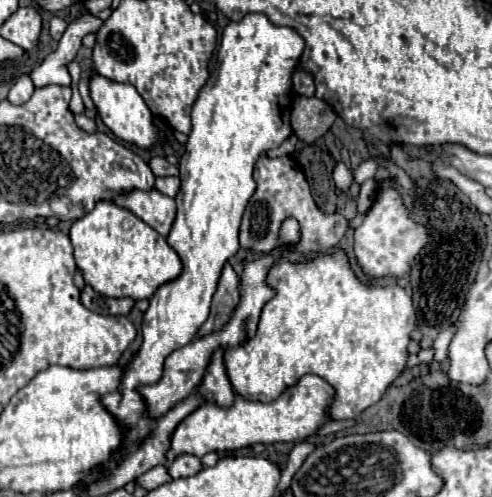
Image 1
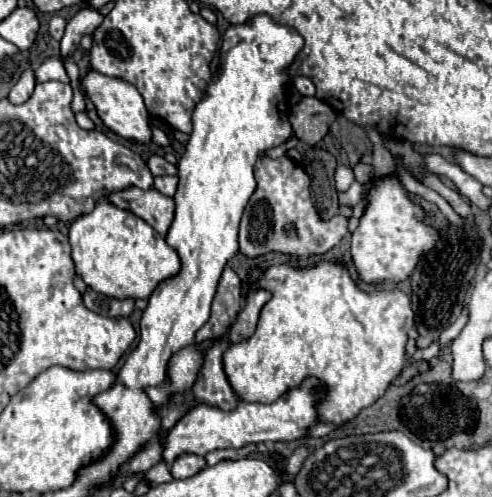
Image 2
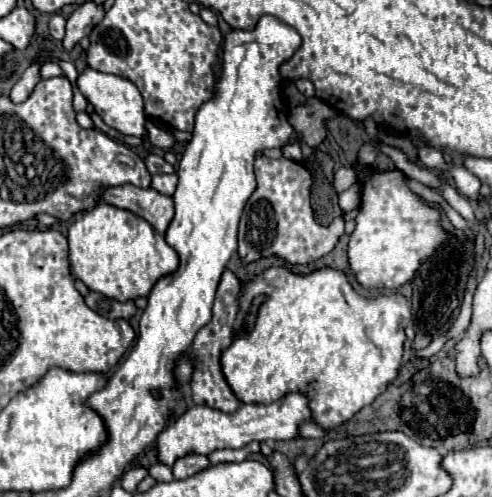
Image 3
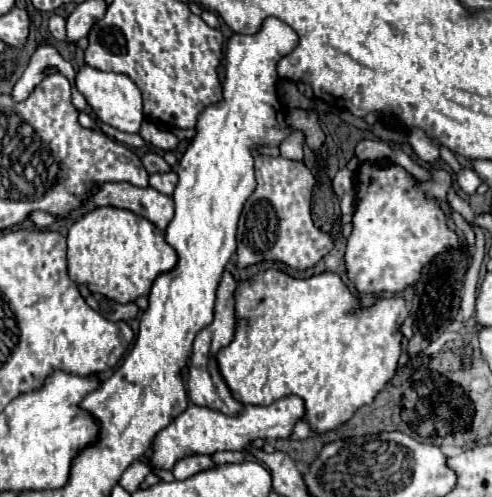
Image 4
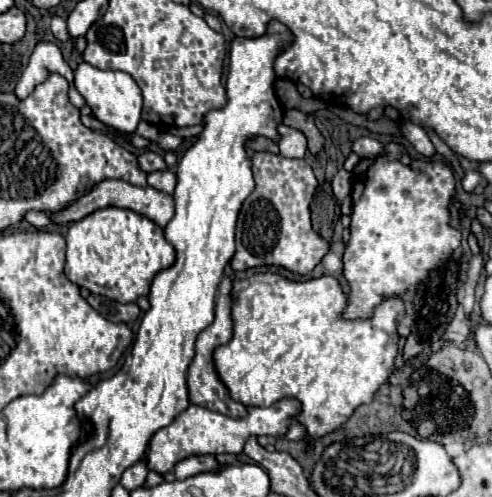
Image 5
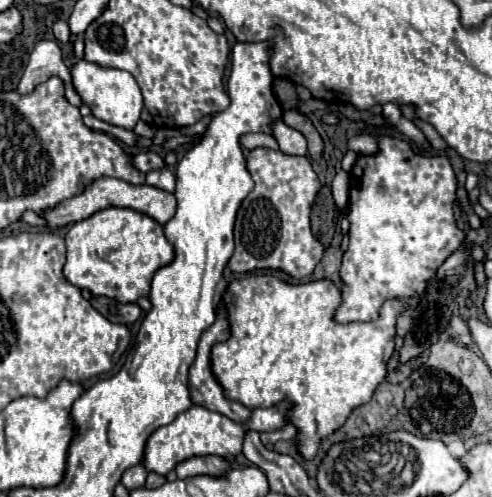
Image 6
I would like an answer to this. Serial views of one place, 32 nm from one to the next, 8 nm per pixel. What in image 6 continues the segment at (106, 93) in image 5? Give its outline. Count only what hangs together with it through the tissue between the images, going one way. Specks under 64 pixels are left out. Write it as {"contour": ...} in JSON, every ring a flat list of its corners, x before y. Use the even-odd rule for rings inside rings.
{"contour":[[78,60,70,68,70,74,72,74,74,90,82,98,82,104,86,104,96,118,122,126,122,128,130,128,130,130,134,128,134,124,138,122,140,112,144,108,144,102,142,102,140,88,130,72,124,72,118,68,104,68,94,62,88,62,88,60]]}

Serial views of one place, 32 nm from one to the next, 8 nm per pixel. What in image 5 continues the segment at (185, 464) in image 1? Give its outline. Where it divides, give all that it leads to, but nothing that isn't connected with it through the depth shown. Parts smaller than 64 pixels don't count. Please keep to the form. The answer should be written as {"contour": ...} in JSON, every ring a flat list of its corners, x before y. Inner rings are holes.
{"contour":[[190,456,186,460,182,460,180,464,176,464,174,474,178,480,186,480,190,476,202,474,202,472,218,472,222,466,216,460,216,456]]}

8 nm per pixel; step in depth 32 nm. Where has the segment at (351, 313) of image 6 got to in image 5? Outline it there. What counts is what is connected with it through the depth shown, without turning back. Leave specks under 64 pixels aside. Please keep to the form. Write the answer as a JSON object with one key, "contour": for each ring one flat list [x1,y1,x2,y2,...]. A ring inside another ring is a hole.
{"contour":[[384,142,384,154,362,158,352,172,352,224,342,270,348,282,344,320,370,318,382,300,419,290,422,276,428,278,462,242,462,232,450,226,450,204,456,194,450,164,416,158,406,166,400,162,406,154,404,144]]}

